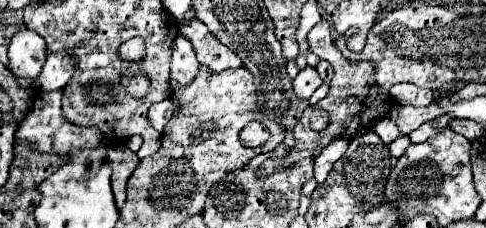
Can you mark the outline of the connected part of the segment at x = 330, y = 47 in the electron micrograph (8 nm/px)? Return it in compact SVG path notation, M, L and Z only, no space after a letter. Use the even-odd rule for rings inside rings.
M321 20L319 24L315 25L307 34L307 40L309 40L309 46L311 50L327 60L333 70L335 70L335 76L329 84L329 94L315 106L315 108L321 108L321 110L327 110L329 112L329 128L325 132L313 132L309 128L309 112L311 108L307 108L301 116L301 120L297 122L295 126L295 134L299 134L299 160L303 158L315 158L321 154L323 148L327 148L335 138L345 138L345 140L351 140L363 132L367 132L375 120L381 120L385 116L389 116L389 112L395 108L395 106L387 106L387 104L395 104L391 100L391 94L389 90L385 88L379 88L379 84L375 82L375 64L373 62L365 62L365 64L347 64L347 60L341 56L341 52L335 48L333 44L333 38L331 38L331 26L329 22Z

